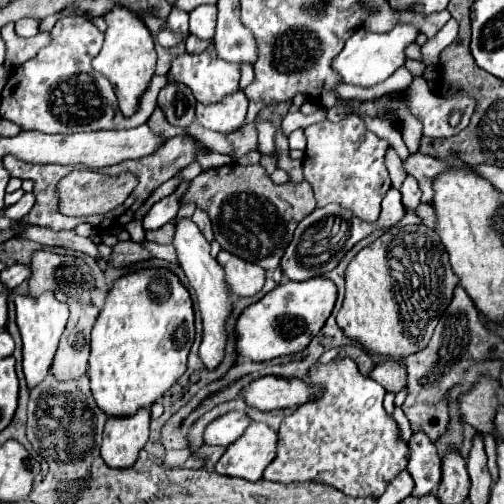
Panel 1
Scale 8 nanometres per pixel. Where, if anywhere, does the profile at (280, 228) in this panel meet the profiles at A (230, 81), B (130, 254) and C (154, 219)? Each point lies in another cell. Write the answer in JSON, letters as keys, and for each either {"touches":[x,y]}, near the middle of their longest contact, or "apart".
{"A":"apart","B":"apart","C":{"touches":[182,194]}}

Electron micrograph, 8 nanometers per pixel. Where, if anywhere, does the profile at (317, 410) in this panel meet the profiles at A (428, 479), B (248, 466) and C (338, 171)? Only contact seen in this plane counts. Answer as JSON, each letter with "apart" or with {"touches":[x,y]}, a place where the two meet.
{"A":{"touches":[407,455]},"B":{"touches":[275,455]},"C":"apart"}

